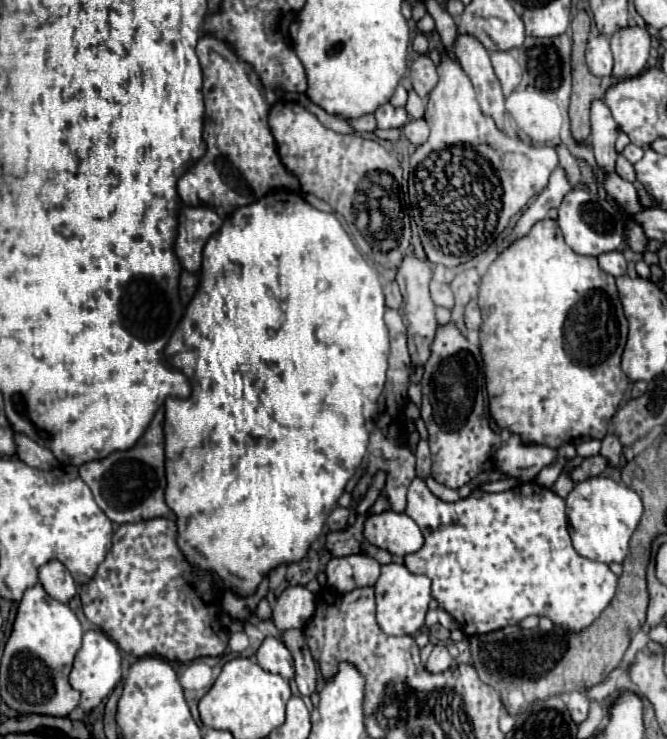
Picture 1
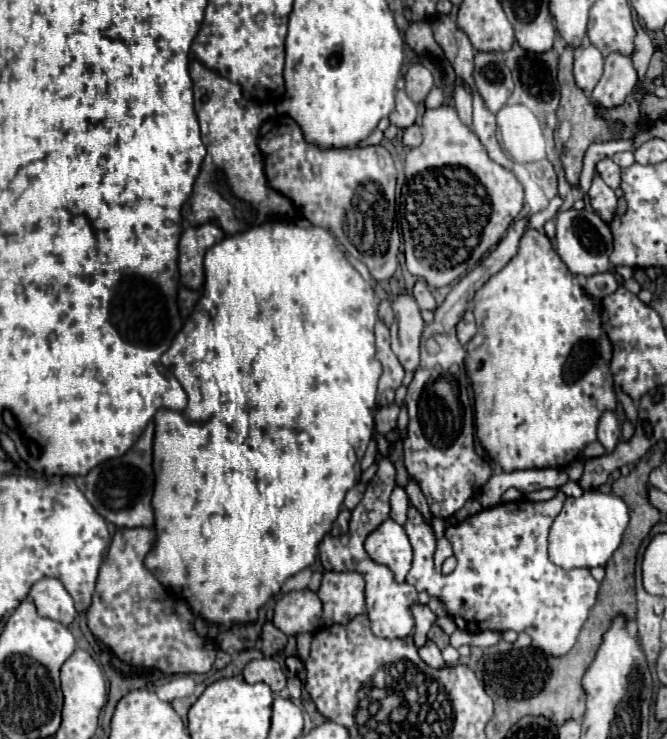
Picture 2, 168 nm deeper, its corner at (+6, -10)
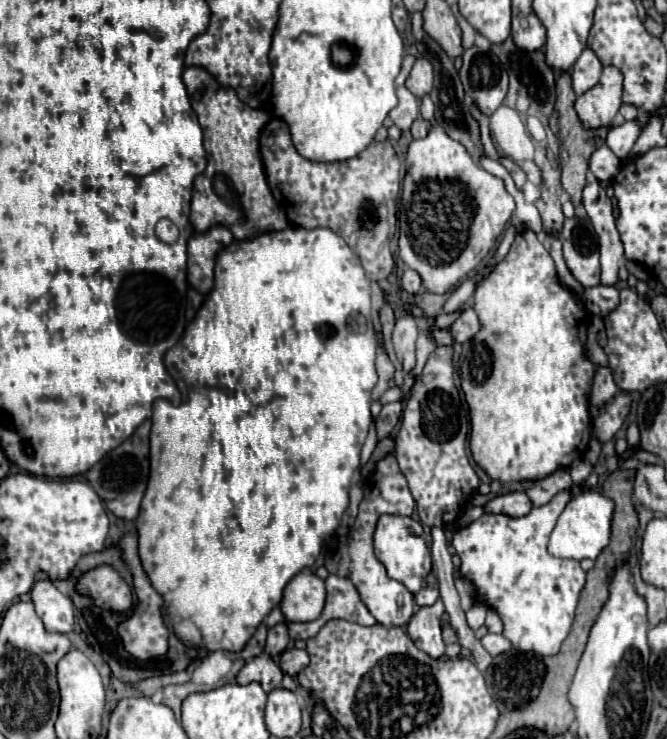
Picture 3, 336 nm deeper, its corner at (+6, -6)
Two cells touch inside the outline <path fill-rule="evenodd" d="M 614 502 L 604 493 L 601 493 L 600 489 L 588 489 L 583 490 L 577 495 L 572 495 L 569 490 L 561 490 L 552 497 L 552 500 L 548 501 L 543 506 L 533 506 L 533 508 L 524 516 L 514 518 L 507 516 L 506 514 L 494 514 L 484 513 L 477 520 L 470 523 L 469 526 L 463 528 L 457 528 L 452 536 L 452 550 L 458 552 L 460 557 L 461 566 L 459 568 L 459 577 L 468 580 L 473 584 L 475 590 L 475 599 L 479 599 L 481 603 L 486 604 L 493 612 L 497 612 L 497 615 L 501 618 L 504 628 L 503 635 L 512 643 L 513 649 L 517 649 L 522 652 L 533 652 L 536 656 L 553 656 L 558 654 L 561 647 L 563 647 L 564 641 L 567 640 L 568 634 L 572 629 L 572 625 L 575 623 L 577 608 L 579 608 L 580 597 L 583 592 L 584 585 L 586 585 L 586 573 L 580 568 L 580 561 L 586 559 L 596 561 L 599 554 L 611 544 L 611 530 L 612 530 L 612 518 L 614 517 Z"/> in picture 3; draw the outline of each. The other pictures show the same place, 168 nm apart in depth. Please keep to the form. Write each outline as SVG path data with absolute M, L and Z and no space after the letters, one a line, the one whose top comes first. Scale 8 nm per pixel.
M600 489L583 490L568 501L554 529L550 533L547 552L555 558L596 561L599 554L611 544L612 518L614 502Z
M561 490L543 506L533 506L528 514L517 518L484 513L469 526L457 528L452 536L451 548L458 552L462 562L459 577L473 584L475 599L497 612L504 628L503 635L512 643L513 649L533 652L536 656L553 656L561 650L575 623L580 597L586 585L587 572L580 568L580 561L555 558L547 552L550 533L572 496L569 490Z

